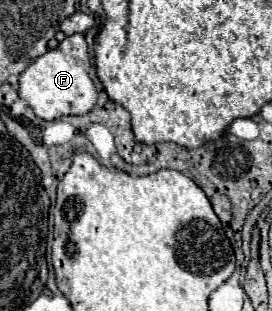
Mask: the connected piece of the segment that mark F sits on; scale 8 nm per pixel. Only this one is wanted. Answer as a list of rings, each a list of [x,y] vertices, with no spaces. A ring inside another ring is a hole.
[[[84,34],[66,36],[58,48],[48,50],[44,56],[34,60],[22,74],[20,74],[20,98],[28,102],[34,114],[42,120],[56,120],[68,114],[88,114],[96,104],[96,88],[88,76],[90,58]]]

